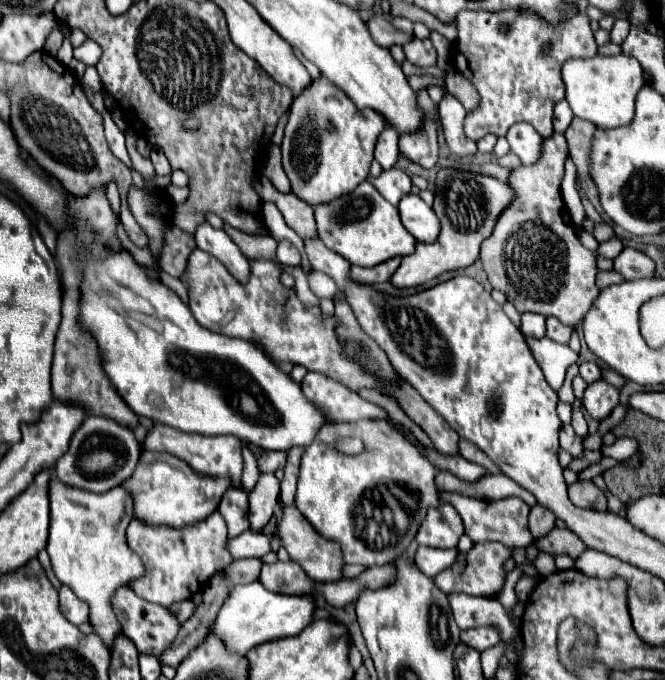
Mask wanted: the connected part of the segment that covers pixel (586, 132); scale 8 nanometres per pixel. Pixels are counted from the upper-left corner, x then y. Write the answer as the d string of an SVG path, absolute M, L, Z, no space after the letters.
M574 118L570 128L566 130L566 142L568 142L568 148L570 148L570 158L572 162L576 164L578 168L578 174L580 176L590 176L588 174L588 164L586 164L586 156L588 156L588 150L590 150L590 140L592 140L592 134L594 134L594 124L590 122L584 122L582 118Z

